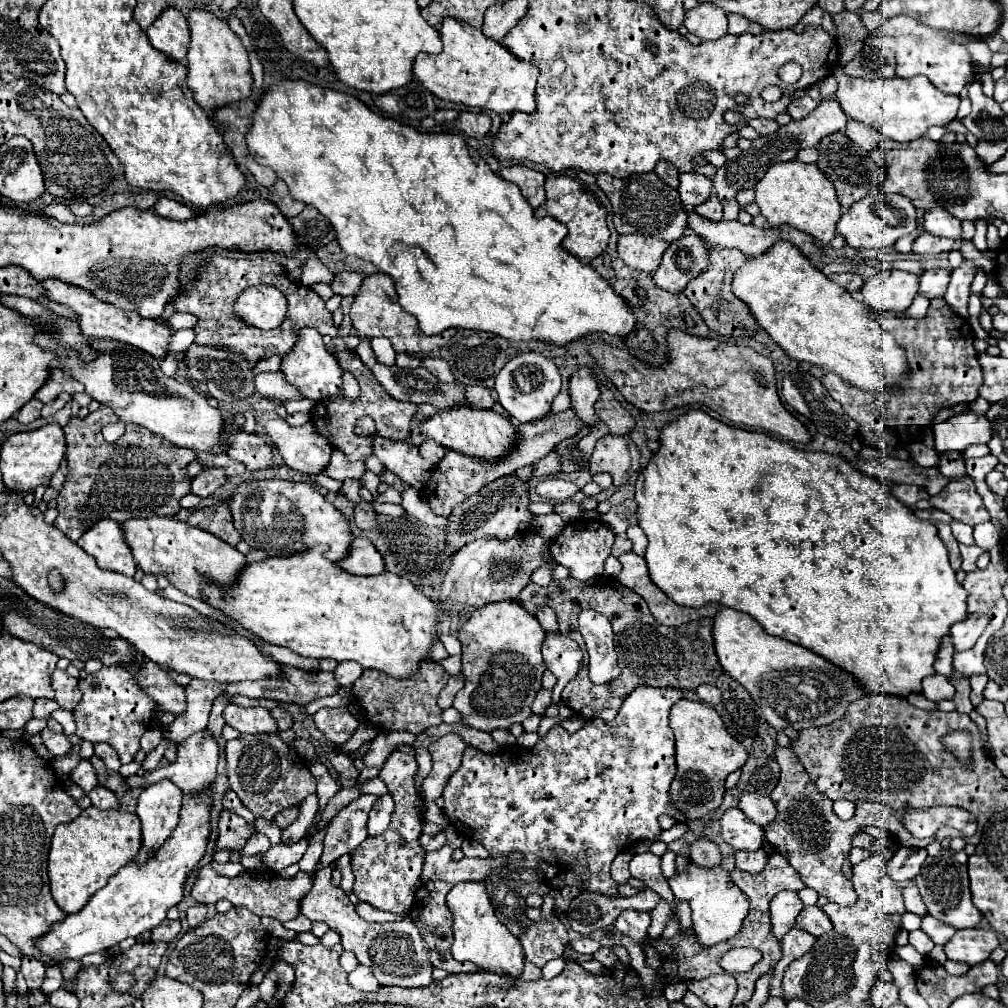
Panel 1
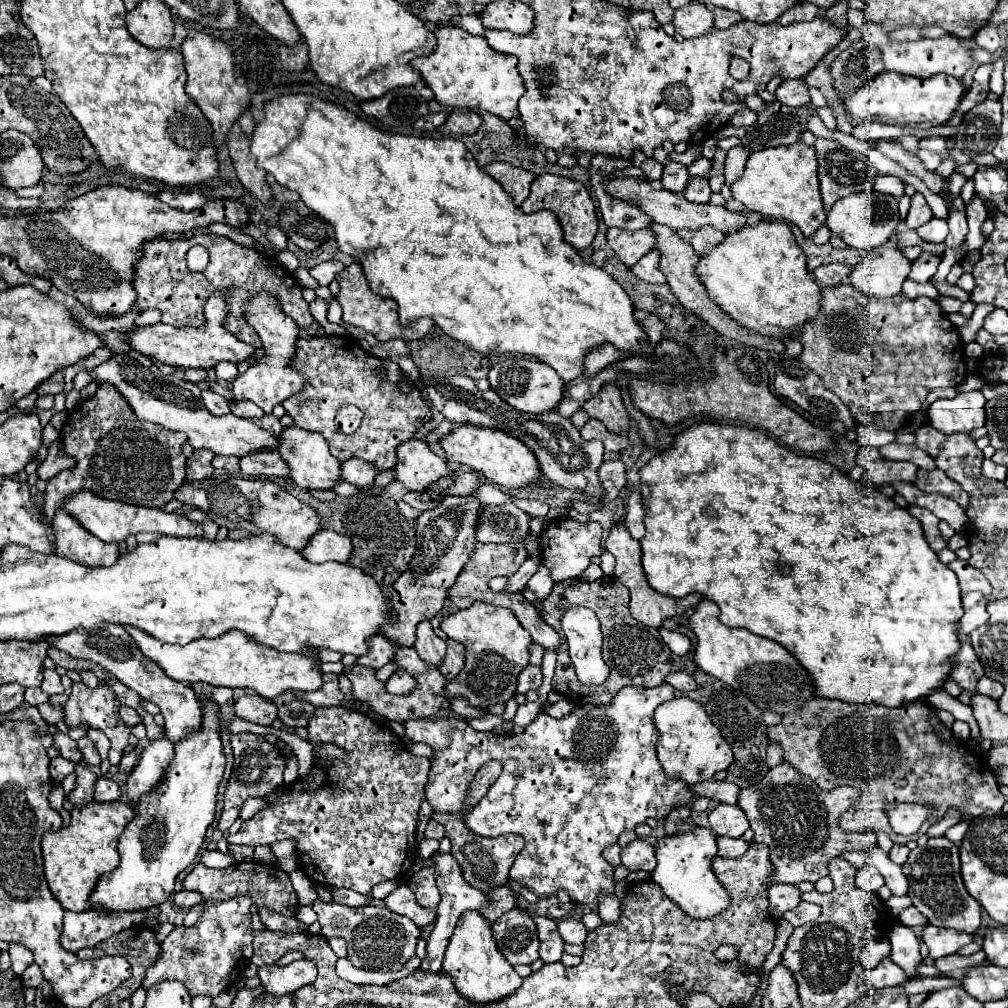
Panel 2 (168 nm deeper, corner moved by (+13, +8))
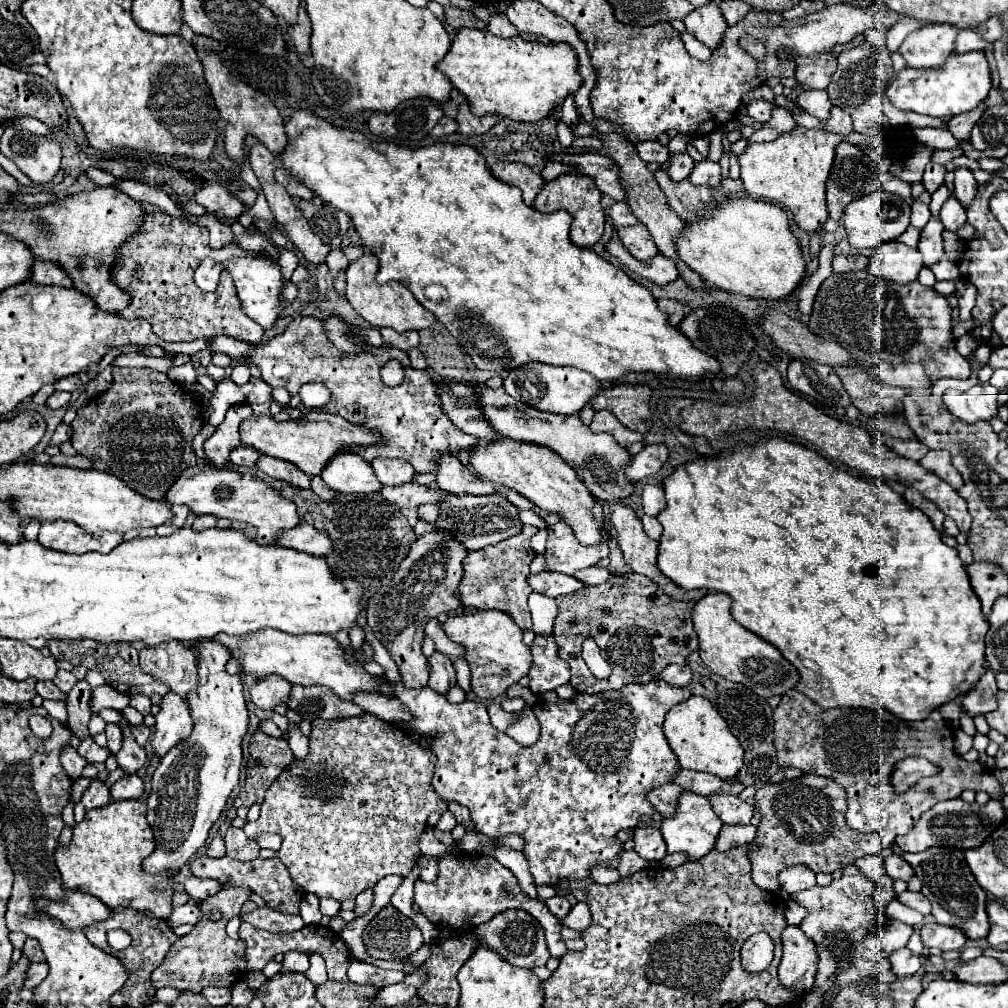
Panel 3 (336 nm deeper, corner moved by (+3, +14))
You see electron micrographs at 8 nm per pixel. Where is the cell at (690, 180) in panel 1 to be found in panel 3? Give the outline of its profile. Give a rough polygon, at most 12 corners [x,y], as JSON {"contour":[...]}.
{"contour":[[688,153],[670,159],[672,181],[684,181],[694,167]]}

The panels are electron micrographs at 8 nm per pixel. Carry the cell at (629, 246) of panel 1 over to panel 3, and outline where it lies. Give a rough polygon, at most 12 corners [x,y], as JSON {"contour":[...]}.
{"contour":[[642,223],[620,227],[618,237],[640,261],[658,255]]}

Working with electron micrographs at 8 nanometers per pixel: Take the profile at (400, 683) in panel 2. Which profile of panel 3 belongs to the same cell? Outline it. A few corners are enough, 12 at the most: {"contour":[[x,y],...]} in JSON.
{"contour":[[662,679],[538,703],[524,747],[480,701],[406,687],[432,787],[536,885],[616,869],[690,697]]}

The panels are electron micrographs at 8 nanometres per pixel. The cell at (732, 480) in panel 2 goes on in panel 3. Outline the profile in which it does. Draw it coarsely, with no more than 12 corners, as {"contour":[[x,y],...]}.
{"contour":[[782,437],[664,479],[660,571],[820,707],[984,673],[958,551]]}

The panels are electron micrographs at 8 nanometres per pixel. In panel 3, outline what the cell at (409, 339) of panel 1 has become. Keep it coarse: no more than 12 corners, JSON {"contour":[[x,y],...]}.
{"contour":[[364,253],[346,269],[346,299],[372,327],[400,333],[436,321],[400,283],[374,281]]}

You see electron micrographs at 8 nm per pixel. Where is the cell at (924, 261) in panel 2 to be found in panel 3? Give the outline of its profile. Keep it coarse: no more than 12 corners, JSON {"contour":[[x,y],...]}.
{"contour":[[934,217],[922,229],[918,249],[924,265],[944,257],[942,223]]}

